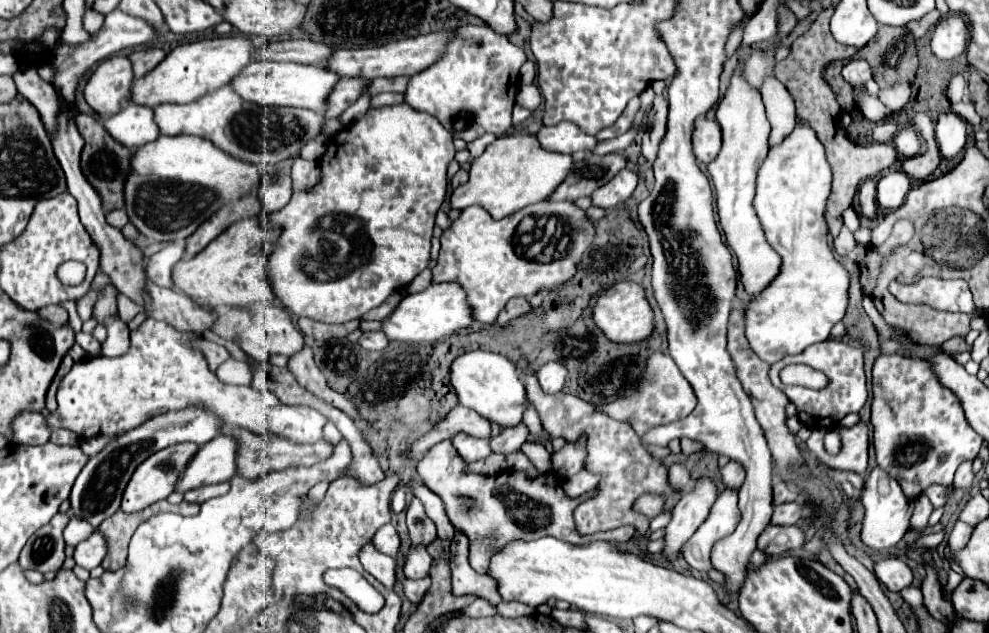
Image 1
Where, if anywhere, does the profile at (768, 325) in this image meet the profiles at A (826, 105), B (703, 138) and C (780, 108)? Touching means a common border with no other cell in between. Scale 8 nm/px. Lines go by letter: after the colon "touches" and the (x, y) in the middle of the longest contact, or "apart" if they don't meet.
A: touches (830, 168)
B: apart
C: touches (786, 137)

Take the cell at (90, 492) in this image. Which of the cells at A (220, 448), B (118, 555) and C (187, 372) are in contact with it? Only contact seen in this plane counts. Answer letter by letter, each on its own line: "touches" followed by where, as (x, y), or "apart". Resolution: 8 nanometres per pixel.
A: touches (211, 440)
B: touches (107, 518)
C: touches (175, 410)

